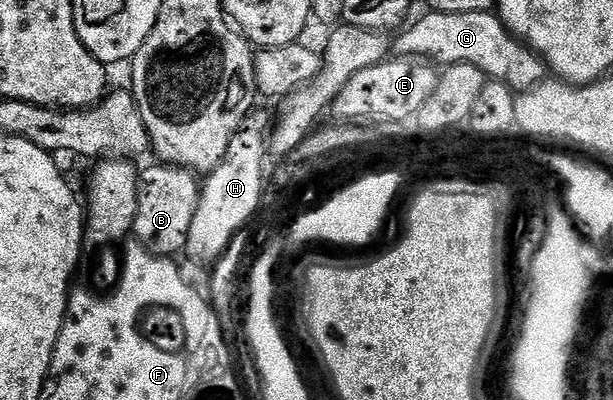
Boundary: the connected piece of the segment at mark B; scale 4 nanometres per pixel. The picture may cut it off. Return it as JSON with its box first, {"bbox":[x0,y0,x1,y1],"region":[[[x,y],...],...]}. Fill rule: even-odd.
{"bbox":[132,165,201,257],"region":[[[156,165],[157,167],[149,167],[146,171],[142,170],[137,177],[137,212],[133,218],[133,230],[132,234],[134,236],[138,235],[140,242],[144,244],[148,250],[152,251],[154,255],[159,255],[162,257],[173,257],[176,256],[176,251],[179,253],[185,251],[185,242],[187,241],[187,233],[191,229],[191,217],[195,217],[195,209],[197,208],[197,202],[201,196],[201,189],[199,186],[199,179],[194,172],[187,171],[183,167],[170,167],[168,165]]]}

